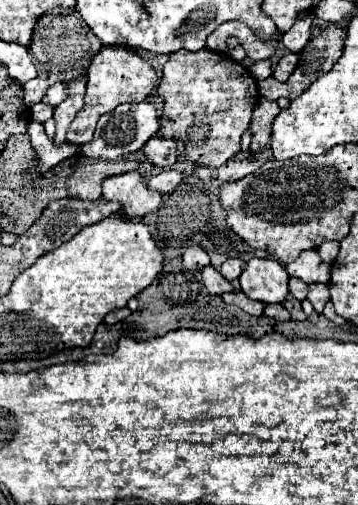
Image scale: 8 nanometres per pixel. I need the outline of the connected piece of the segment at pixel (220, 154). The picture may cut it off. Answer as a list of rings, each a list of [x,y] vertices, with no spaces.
[[[203,48],[199,52],[181,50],[169,56],[163,66],[163,78],[159,82],[157,94],[165,98],[163,116],[161,116],[161,132],[159,136],[173,136],[175,140],[183,140],[185,144],[185,160],[195,162],[199,166],[221,166],[231,160],[241,150],[241,136],[251,122],[251,112],[259,102],[257,80],[243,64],[235,62],[227,54]]]

